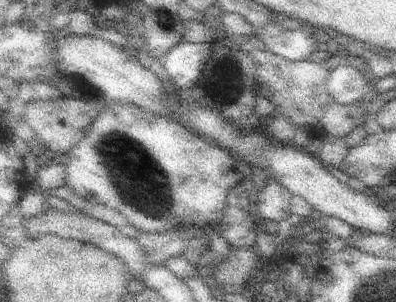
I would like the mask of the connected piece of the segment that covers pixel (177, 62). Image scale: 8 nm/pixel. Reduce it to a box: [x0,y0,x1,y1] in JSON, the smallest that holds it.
[163,41,215,91]

